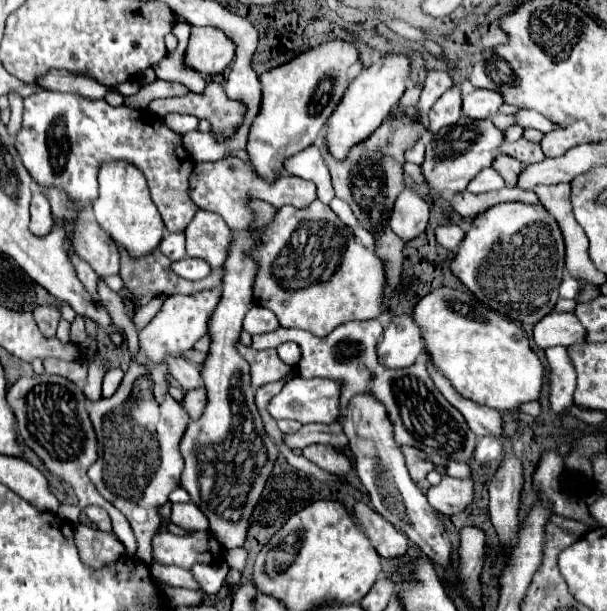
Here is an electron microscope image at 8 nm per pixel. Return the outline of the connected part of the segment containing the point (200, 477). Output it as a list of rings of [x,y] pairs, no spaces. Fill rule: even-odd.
[[[252,202],[252,210],[256,214],[256,220],[232,242],[232,250],[224,264],[226,276],[222,284],[222,300],[210,318],[208,334],[212,338],[212,344],[202,368],[202,380],[208,390],[208,406],[200,420],[188,424],[180,440],[180,454],[184,458],[182,488],[190,494],[192,502],[200,506],[200,510],[208,516],[210,532],[224,548],[238,548],[246,542],[246,530],[252,518],[252,510],[278,458],[276,446],[260,424],[260,414],[256,410],[254,390],[250,384],[250,368],[236,352],[242,318],[254,306],[252,286],[256,276],[256,262],[246,256],[246,252],[256,244],[252,242],[252,230],[258,230],[260,226],[272,222],[278,212],[264,202]],[[244,420],[258,420],[252,424],[250,434]]]

